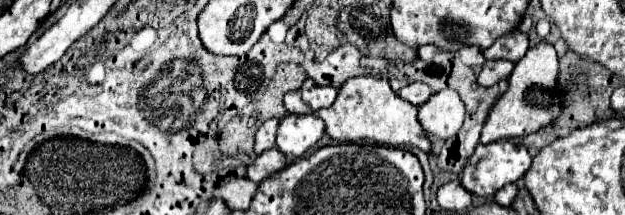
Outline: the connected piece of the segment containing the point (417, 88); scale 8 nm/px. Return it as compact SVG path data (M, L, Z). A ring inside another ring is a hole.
M411 83L411 85L403 87L403 89L399 91L399 95L401 95L405 101L409 101L411 105L421 107L421 105L433 95L433 91L431 91L429 85L423 85L423 83Z

